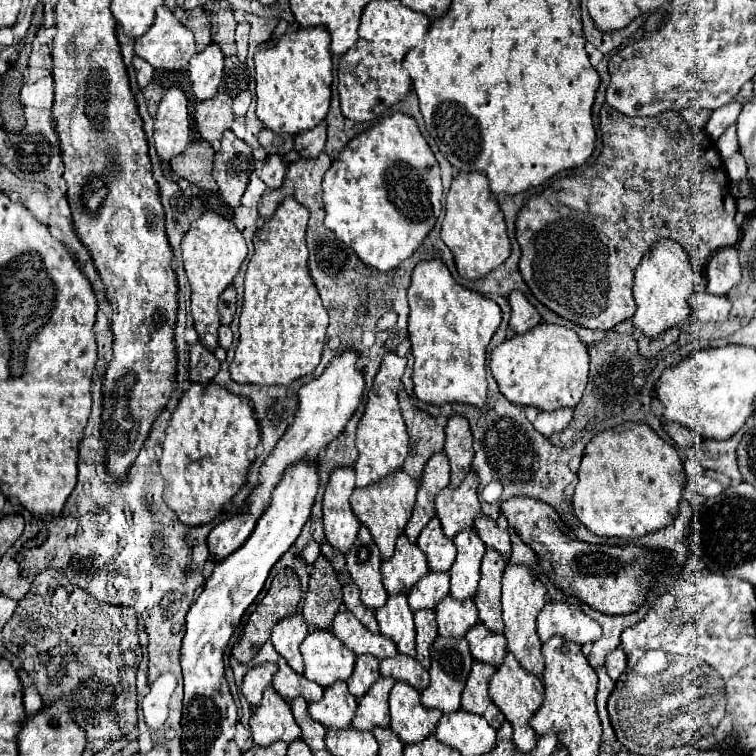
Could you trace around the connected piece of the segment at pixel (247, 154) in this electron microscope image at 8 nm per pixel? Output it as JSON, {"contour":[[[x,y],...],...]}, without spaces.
{"contour":[[[225,131],[221,139],[221,149],[215,155],[213,177],[219,185],[219,193],[225,203],[239,207],[251,175],[251,147],[237,139],[233,131]]]}

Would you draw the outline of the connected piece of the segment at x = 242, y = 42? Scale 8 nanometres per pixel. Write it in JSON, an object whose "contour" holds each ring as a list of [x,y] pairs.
{"contour":[[[239,23],[237,31],[235,31],[235,43],[237,43],[239,61],[245,61],[245,57],[247,57],[247,33],[249,33],[249,25]]]}

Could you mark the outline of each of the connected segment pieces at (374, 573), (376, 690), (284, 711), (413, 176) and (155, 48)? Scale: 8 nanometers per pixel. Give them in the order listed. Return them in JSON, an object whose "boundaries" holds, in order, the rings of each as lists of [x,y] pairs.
{"boundaries":[[[[361,527],[353,549],[347,553],[347,569],[353,583],[361,591],[361,601],[369,609],[379,609],[387,601],[387,593],[381,583],[381,555],[371,533]]],[[[381,677],[373,683],[373,687],[361,697],[353,727],[357,731],[371,731],[373,727],[389,729],[389,691],[395,685],[393,677]]],[[[273,687],[265,689],[263,701],[253,711],[249,725],[253,741],[259,747],[269,747],[275,741],[293,743],[301,737],[301,729],[293,719],[291,707],[279,693],[275,693]]],[[[393,113],[349,141],[349,145],[341,151],[341,157],[337,157],[337,161],[333,161],[331,169],[325,173],[325,225],[335,231],[335,235],[349,245],[365,265],[379,271],[391,271],[411,257],[433,229],[441,213],[441,193],[443,183],[439,175],[439,163],[421,135],[417,121],[405,113]]],[[[161,5],[151,29],[135,41],[135,55],[143,57],[155,69],[185,69],[195,55],[193,33],[191,29],[185,29],[165,5]]]]}

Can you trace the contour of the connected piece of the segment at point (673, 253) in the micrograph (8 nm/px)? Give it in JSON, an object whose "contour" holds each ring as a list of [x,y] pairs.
{"contour":[[[659,241],[641,259],[641,265],[637,267],[637,273],[635,273],[633,295],[635,295],[637,311],[631,317],[635,331],[653,339],[653,337],[659,337],[663,331],[681,325],[691,311],[689,297],[703,287],[705,287],[705,281],[699,277],[699,273],[693,273],[693,265],[687,253],[675,241]]]}

